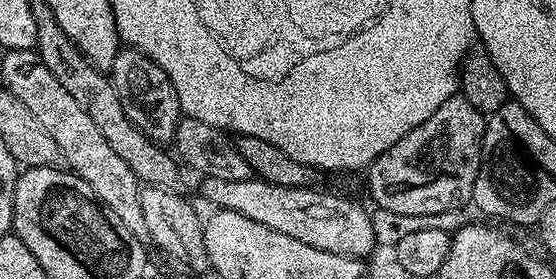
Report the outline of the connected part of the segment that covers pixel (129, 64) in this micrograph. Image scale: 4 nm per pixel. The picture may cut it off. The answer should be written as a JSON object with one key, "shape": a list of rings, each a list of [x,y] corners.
{"shape":[[[122,47],[118,50],[116,63],[112,63],[108,76],[120,99],[120,107],[124,107],[124,115],[128,115],[130,122],[150,141],[173,142],[183,112],[176,87],[172,87],[172,79],[168,79],[164,67],[136,48]]]}

